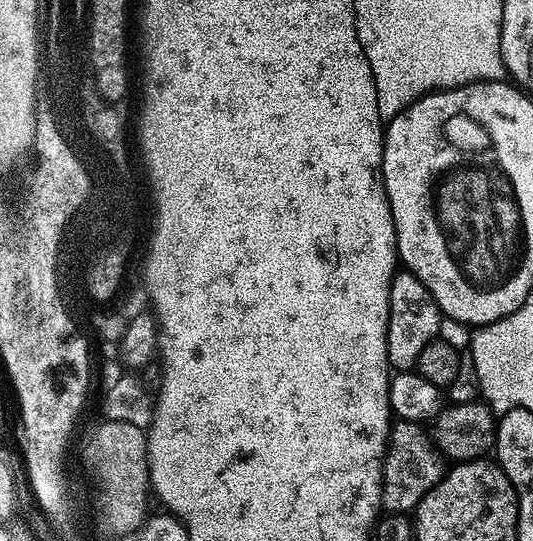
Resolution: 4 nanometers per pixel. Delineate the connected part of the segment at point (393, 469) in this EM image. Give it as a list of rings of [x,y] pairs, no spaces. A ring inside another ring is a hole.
[[[398,418],[389,428],[389,445],[385,449],[385,464],[381,470],[382,508],[389,513],[412,512],[446,470],[443,456],[437,450],[430,432],[420,423]]]

